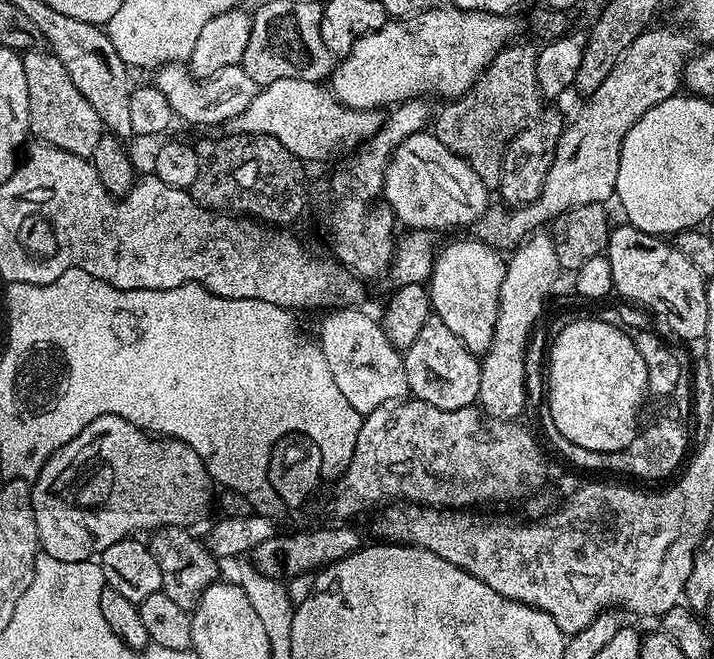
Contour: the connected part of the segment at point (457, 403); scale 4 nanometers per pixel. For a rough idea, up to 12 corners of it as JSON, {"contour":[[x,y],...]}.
{"contour":[[429,315],[403,358],[408,391],[438,410],[479,401],[480,360]]}

